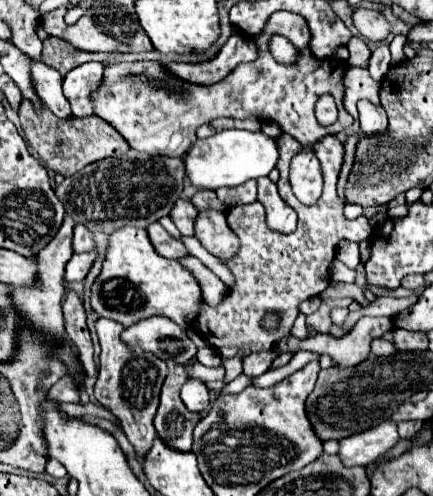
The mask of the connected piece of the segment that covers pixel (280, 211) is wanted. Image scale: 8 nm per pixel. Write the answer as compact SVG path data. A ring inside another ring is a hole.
M259 177L259 201L267 211L267 223L271 229L281 233L291 233L297 225L295 211L279 197L277 185L269 181L269 177Z

